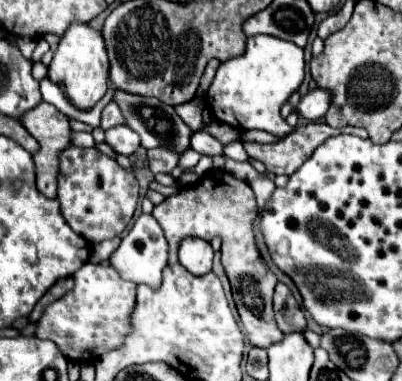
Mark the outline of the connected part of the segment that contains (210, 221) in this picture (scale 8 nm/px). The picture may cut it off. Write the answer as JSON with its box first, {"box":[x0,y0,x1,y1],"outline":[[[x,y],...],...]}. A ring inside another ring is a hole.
{"box":[152,169,284,349],"outline":[[[212,169],[196,187],[186,187],[176,195],[168,197],[164,203],[156,205],[152,215],[164,229],[170,263],[178,261],[178,245],[184,237],[200,237],[210,241],[214,235],[220,235],[222,265],[230,279],[236,309],[240,313],[240,321],[248,333],[250,343],[254,347],[266,349],[284,339],[284,333],[276,327],[274,311],[272,311],[272,293],[276,287],[276,277],[268,271],[268,267],[260,259],[254,243],[252,221],[258,215],[256,215],[254,191],[250,191],[250,185],[246,181],[240,181],[226,171]],[[204,193],[206,193],[206,199],[212,199],[212,201],[204,201]]]}

